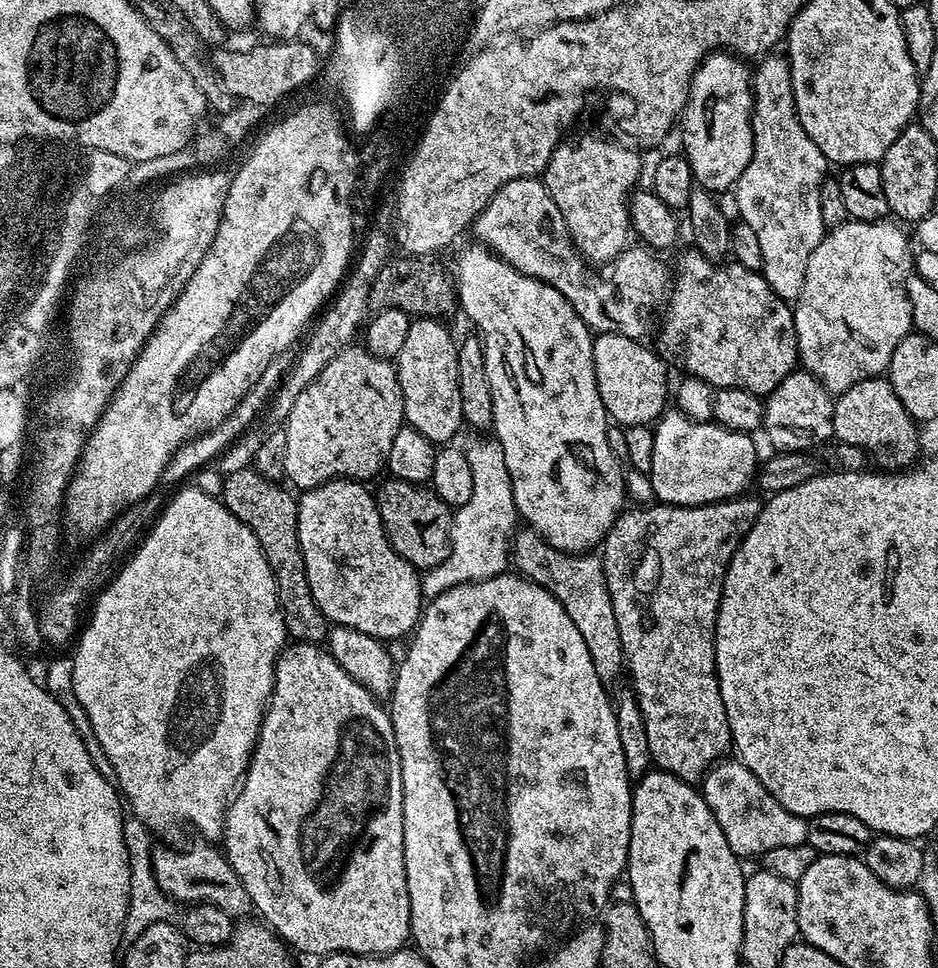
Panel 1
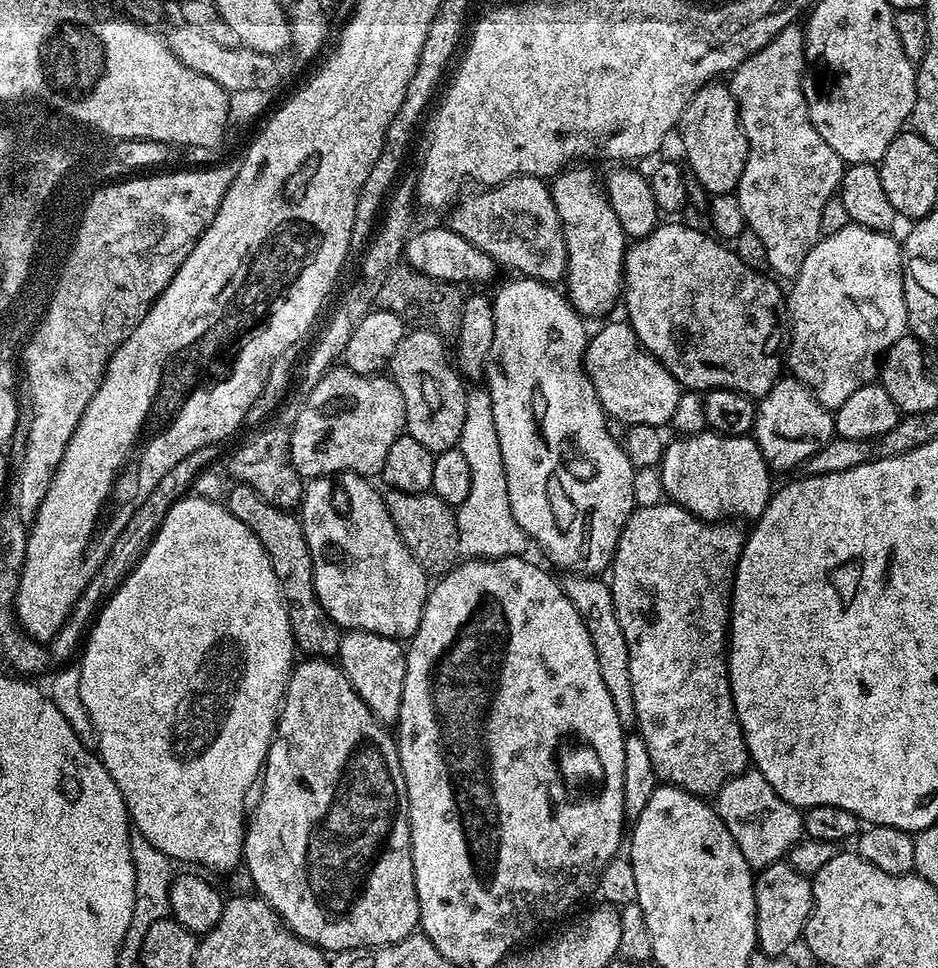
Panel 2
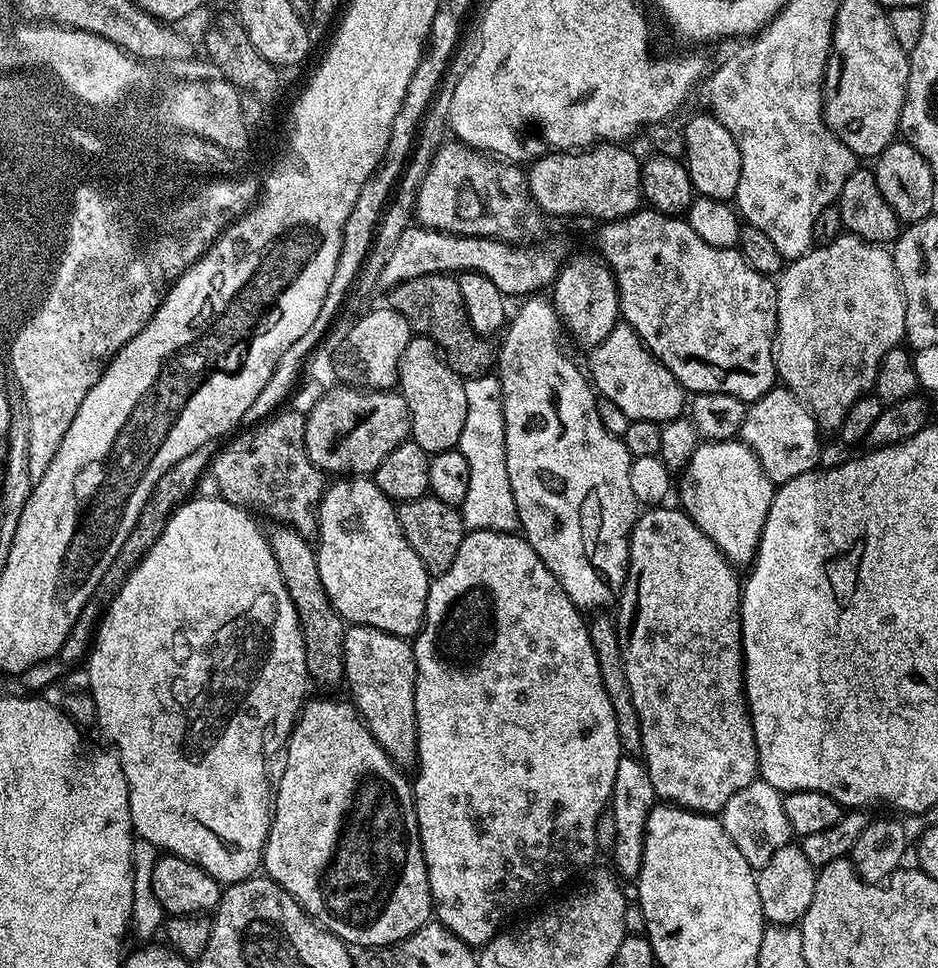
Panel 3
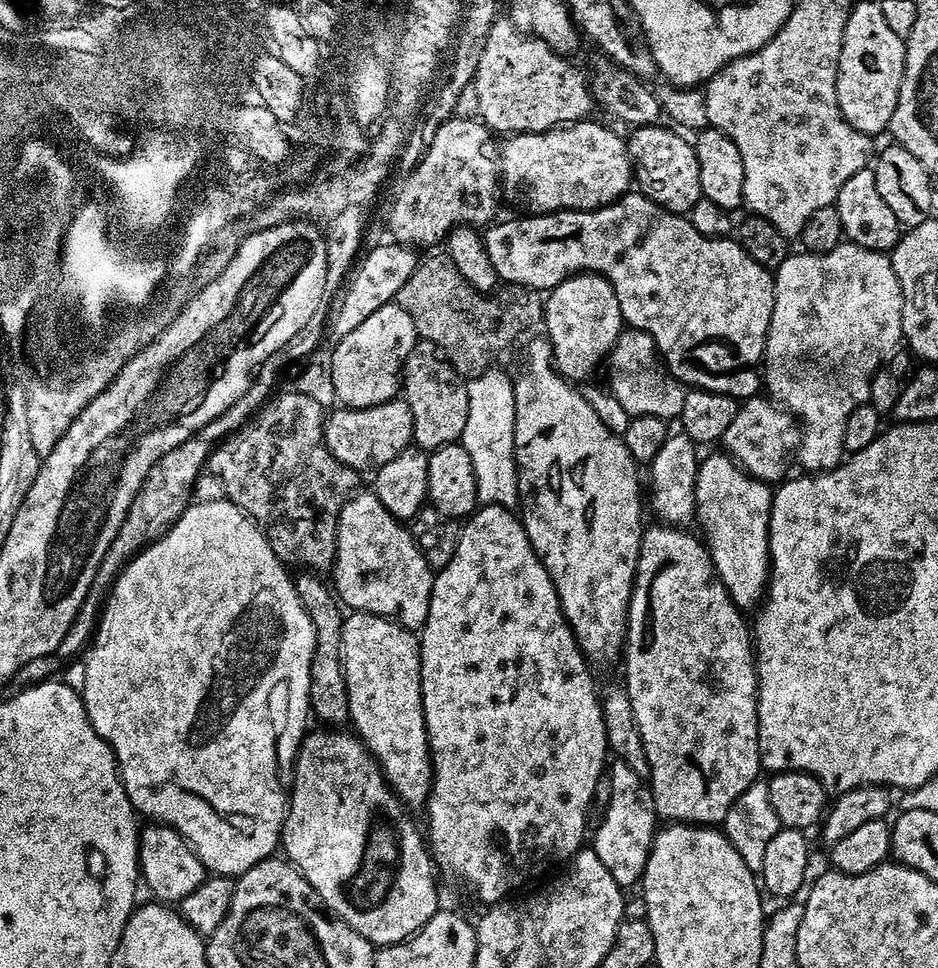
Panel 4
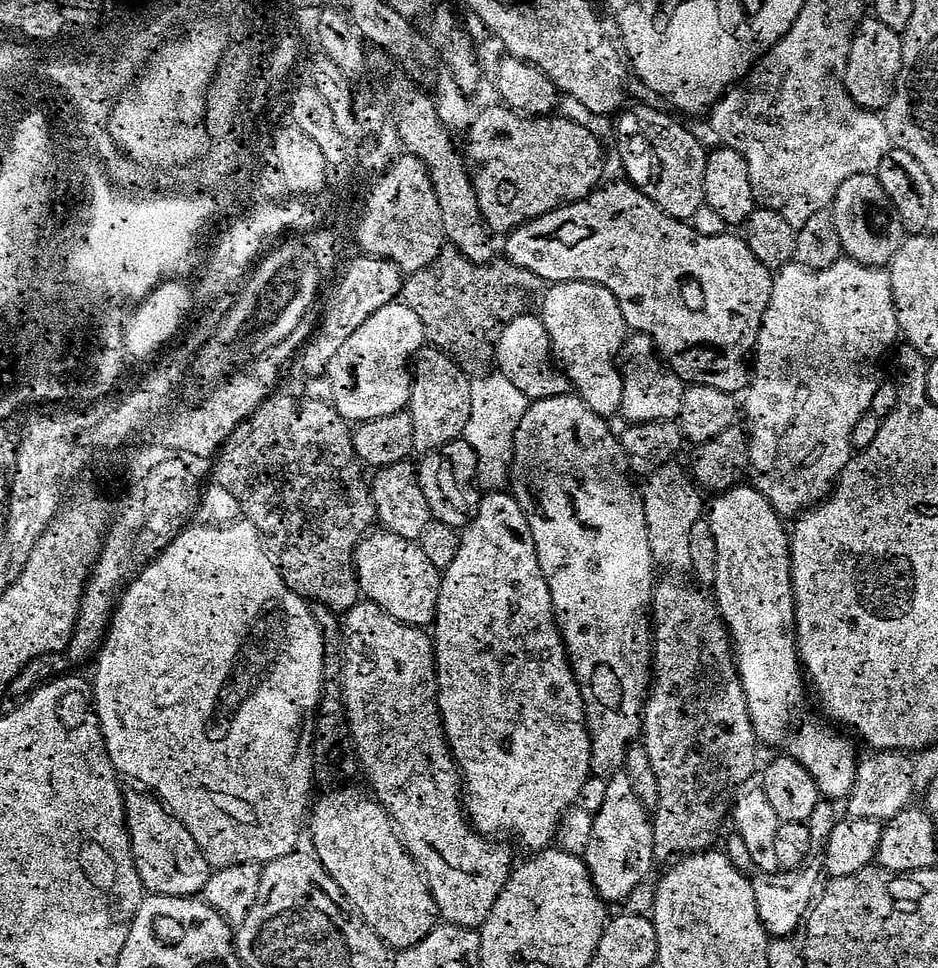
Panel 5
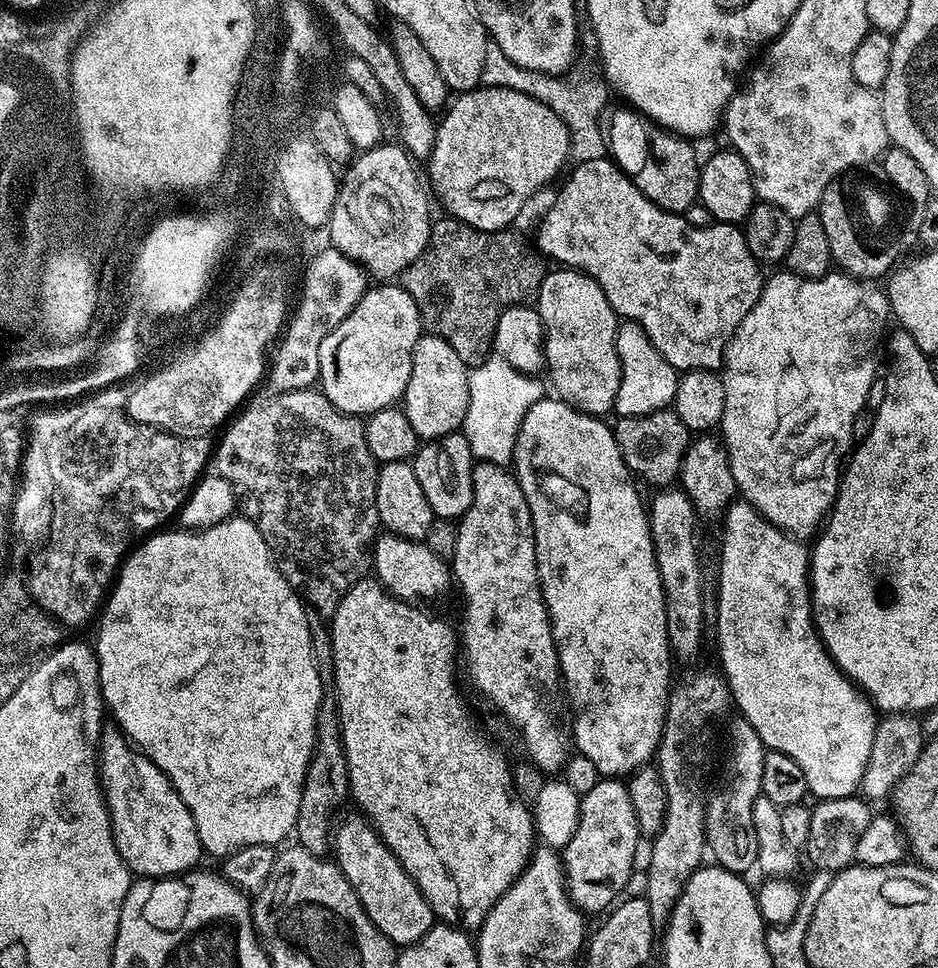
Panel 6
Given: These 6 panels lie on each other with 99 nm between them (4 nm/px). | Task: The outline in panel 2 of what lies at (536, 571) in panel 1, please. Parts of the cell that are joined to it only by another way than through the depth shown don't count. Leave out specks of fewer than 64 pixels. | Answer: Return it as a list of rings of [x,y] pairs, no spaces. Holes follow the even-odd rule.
[[[568,574],[563,577],[562,587],[564,593],[570,598],[574,610],[578,610],[578,618],[582,618],[590,634],[594,654],[598,658],[598,674],[602,674],[602,682],[606,690],[610,690],[610,702],[614,702],[618,722],[625,730],[635,729],[636,711],[634,710],[634,686],[630,682],[630,650],[626,646],[626,634],[622,634],[622,626],[614,610],[614,598],[609,581],[596,576]]]

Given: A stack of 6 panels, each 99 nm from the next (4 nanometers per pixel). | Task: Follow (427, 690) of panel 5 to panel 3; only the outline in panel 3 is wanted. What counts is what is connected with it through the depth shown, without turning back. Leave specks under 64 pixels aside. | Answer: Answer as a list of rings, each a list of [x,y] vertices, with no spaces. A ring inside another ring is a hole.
[[[365,624],[351,625],[344,633],[344,678],[352,691],[351,703],[366,722],[370,734],[386,750],[398,766],[416,764],[416,659],[412,644],[405,637],[395,636]]]

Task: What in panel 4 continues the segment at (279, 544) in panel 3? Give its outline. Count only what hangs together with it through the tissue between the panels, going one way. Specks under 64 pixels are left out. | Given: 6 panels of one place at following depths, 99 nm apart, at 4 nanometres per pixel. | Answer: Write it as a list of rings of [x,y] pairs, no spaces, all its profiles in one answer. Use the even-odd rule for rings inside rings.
[[[304,570],[295,577],[296,592],[300,595],[302,606],[314,626],[316,645],[310,662],[310,694],[308,706],[313,717],[321,720],[324,726],[344,726],[349,723],[348,691],[344,673],[344,656],[340,653],[342,646],[342,626],[345,613],[342,605],[334,595],[333,589],[323,584],[319,575]]]

